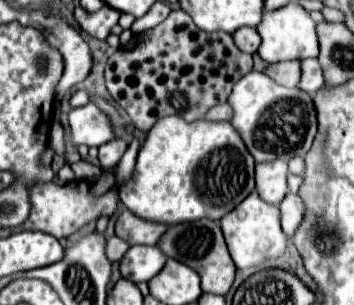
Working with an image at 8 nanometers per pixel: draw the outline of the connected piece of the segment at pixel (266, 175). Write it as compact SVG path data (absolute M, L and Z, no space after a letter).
M273 160L271 164L257 164L255 168L257 194L267 204L279 206L279 202L287 196L287 162Z

